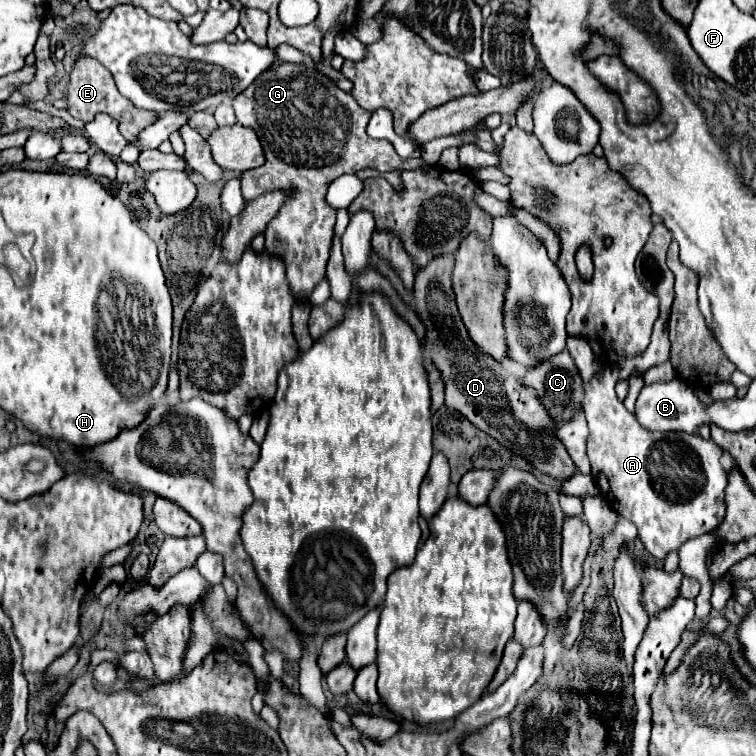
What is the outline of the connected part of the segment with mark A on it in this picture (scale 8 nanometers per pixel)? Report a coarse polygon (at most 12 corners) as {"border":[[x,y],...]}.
{"border":[[639,358],[585,384],[591,474],[657,558],[725,516],[723,450],[649,432],[615,394],[669,360]]}

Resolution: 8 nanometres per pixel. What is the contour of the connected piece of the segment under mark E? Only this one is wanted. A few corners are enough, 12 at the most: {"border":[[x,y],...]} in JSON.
{"border":[[79,56],[65,86],[67,112],[115,116],[127,142],[159,120],[135,108],[103,64]]}

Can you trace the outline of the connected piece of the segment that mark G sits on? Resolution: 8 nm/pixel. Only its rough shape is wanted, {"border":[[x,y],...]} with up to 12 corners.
{"border":[[311,62],[275,64],[233,100],[265,164],[245,202],[293,192],[265,250],[309,302],[329,260],[329,184],[427,172]]}

